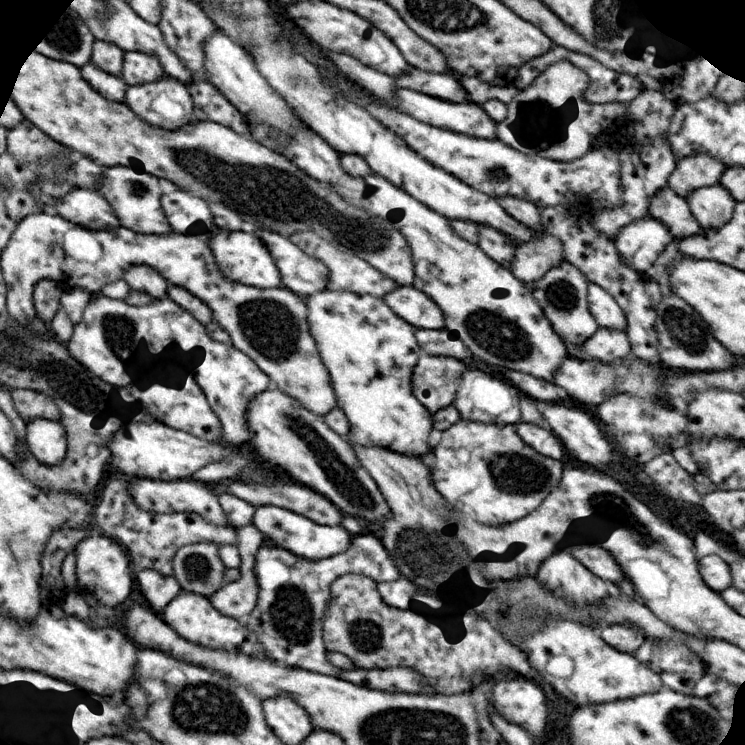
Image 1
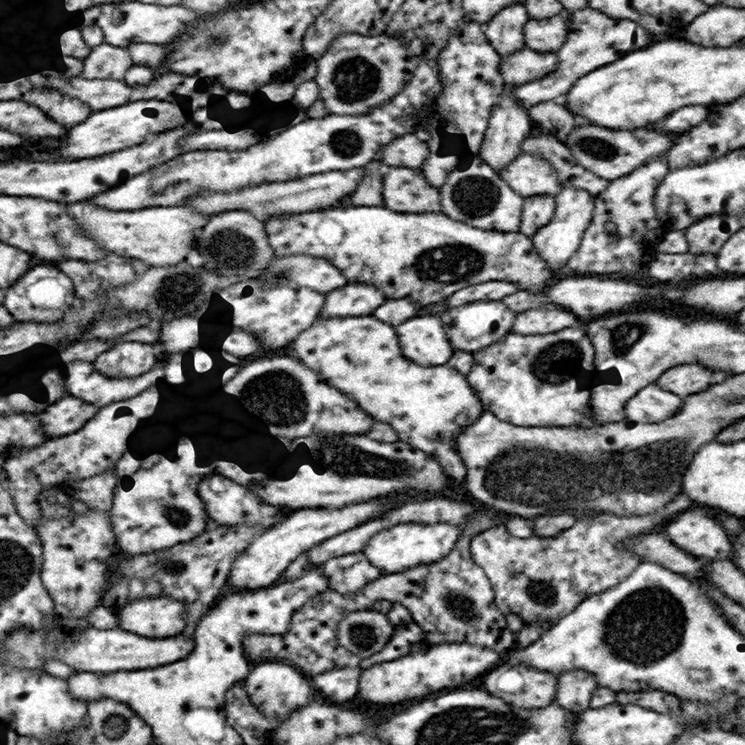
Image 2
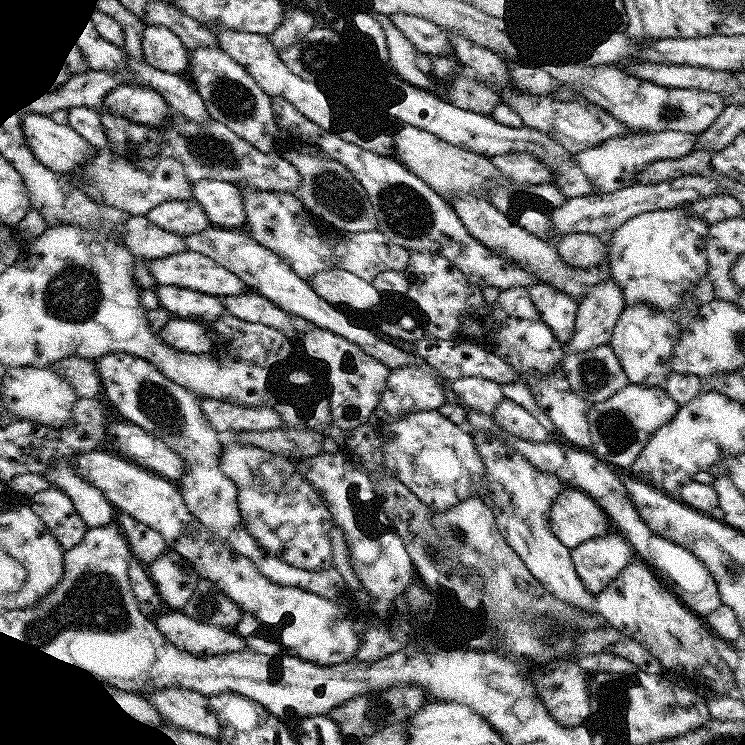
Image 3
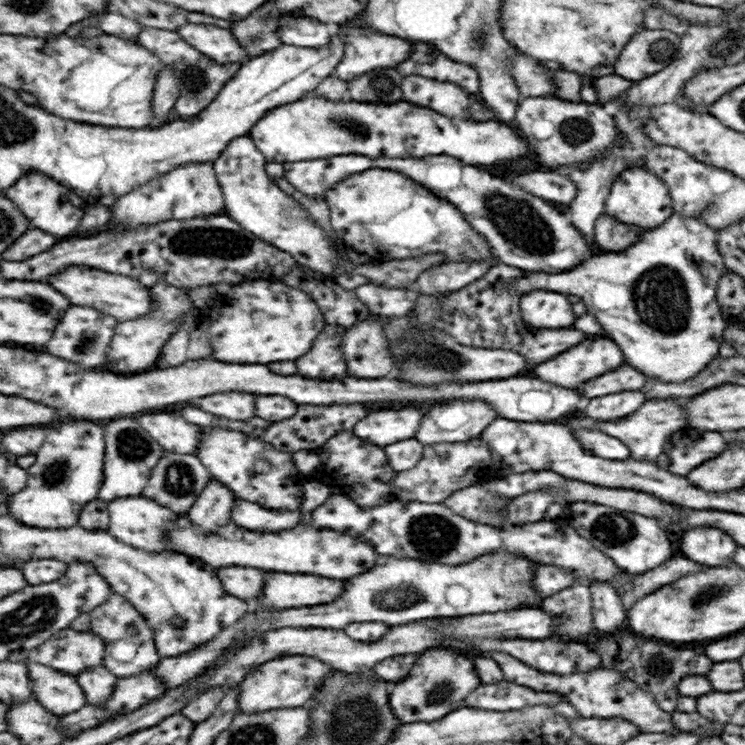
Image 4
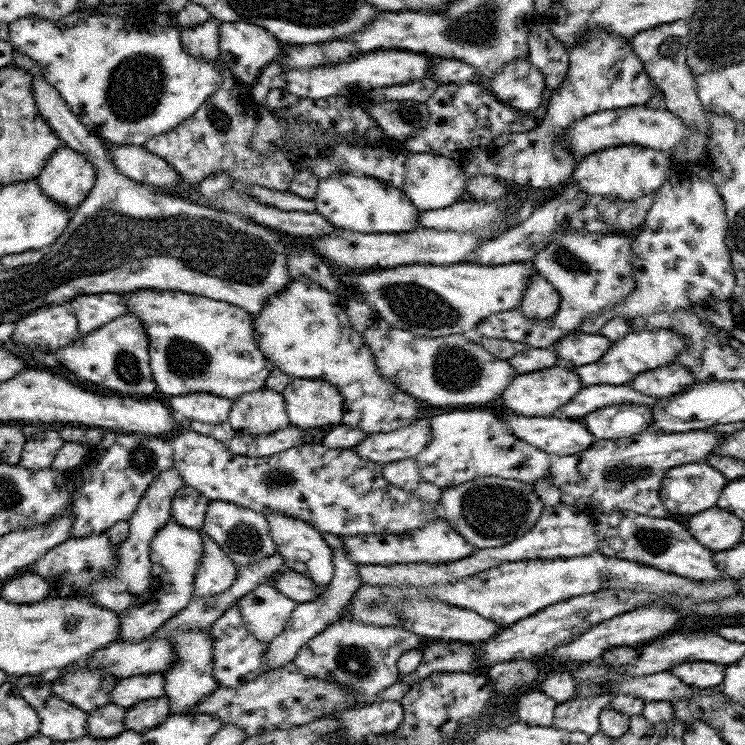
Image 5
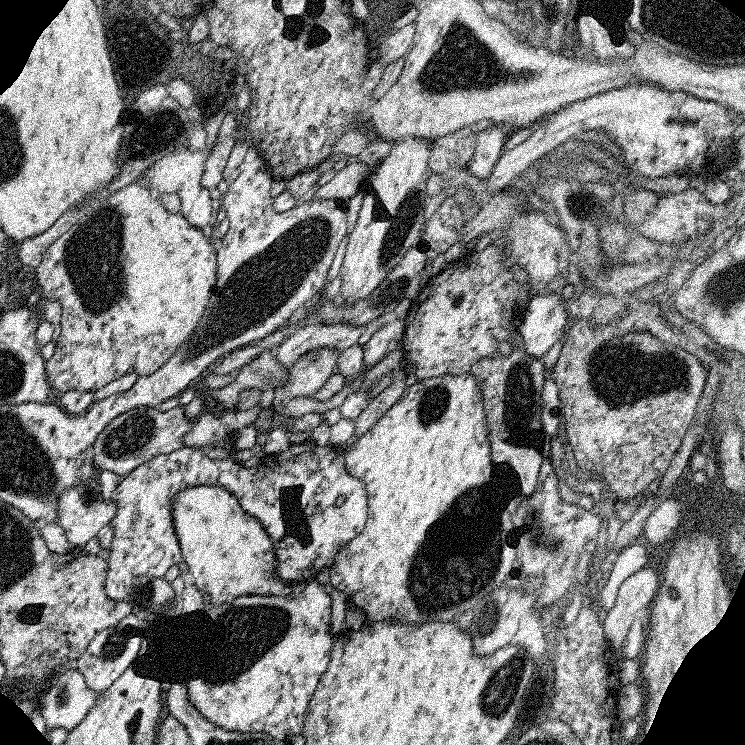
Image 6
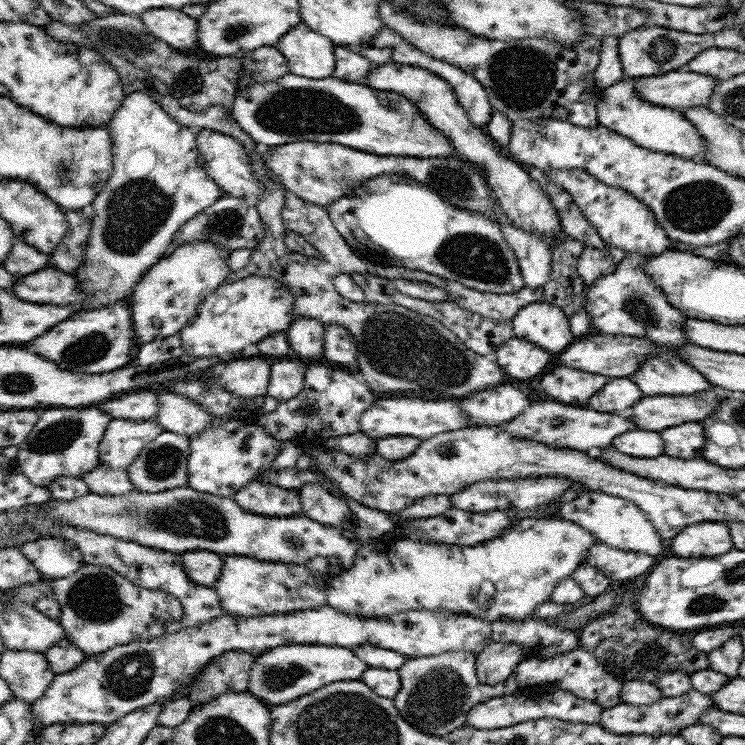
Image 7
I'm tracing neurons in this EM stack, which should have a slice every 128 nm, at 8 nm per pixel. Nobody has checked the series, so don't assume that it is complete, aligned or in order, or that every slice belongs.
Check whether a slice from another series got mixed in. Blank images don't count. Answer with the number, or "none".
6

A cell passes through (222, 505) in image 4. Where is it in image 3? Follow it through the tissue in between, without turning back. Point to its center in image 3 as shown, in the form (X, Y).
(599, 310)

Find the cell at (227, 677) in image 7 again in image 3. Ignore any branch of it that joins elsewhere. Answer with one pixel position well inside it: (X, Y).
(733, 117)

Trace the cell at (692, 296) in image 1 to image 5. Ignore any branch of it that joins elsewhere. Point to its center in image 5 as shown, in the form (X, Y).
(53, 634)

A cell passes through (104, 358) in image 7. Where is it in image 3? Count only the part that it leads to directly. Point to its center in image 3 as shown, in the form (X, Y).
(594, 563)

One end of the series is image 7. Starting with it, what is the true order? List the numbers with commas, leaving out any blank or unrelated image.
7, 4, 3, 5, 2, 1

